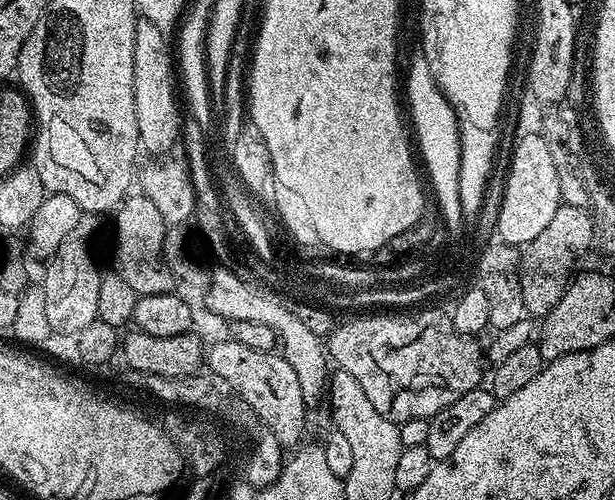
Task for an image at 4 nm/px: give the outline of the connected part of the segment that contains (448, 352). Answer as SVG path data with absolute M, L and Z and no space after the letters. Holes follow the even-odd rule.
M457 333L456 336L423 336L421 340L417 340L415 344L407 340L407 346L387 346L383 348L383 352L377 356L379 358L379 364L383 364L385 370L393 372L393 374L399 374L399 378L405 378L405 382L409 384L411 380L411 386L417 384L417 388L411 388L415 394L413 394L413 404L407 404L407 396L411 400L411 394L405 392L405 400L399 400L397 404L397 410L399 419L402 421L410 420L410 414L422 413L426 418L430 418L435 415L436 412L440 412L445 406L449 406L453 402L457 402L457 398L461 398L461 394L469 394L469 390L480 387L485 380L485 372L483 376L483 364L485 365L485 352L481 347L479 348L480 341L473 336L462 336ZM395 352L397 354L409 354L411 356L411 362L407 364L407 370L405 376L403 370L399 372L399 366L403 364L395 364Z

